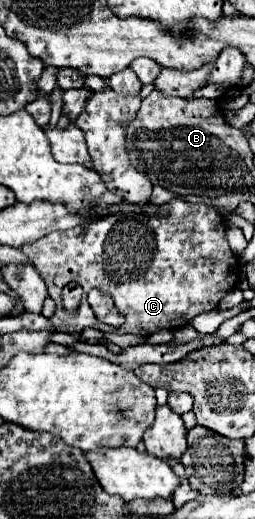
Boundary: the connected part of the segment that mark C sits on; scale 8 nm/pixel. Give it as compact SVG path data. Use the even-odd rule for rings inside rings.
M173 198L167 204L161 206L167 214L109 214L95 222L79 224L77 228L69 230L57 230L51 232L45 238L39 238L31 244L25 244L21 250L29 260L33 260L33 266L43 276L49 296L55 300L57 310L49 318L55 330L61 332L81 332L85 328L97 328L101 332L119 332L119 334L139 334L143 338L155 334L157 330L169 328L181 328L189 324L195 316L203 312L211 312L217 308L221 298L231 292L239 282L239 258L231 252L229 242L225 238L225 220L215 212L215 208L207 204L191 204L181 198ZM69 282L77 282L83 286L83 296L87 296L89 290L99 290L113 298L115 308L125 316L125 324L115 328L99 322L95 314L91 312L91 306L83 300L77 314L65 312L61 306L61 288Z

